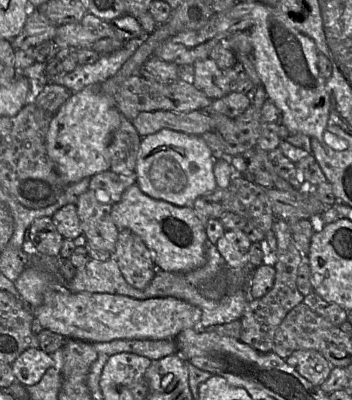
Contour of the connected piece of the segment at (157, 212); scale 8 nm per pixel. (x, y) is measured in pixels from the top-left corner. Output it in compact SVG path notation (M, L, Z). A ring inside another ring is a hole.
M134 184L124 191L119 202L113 204L111 217L119 230L130 230L142 238L157 269L185 274L201 268L207 262L205 224L191 205L176 206L151 198Z

